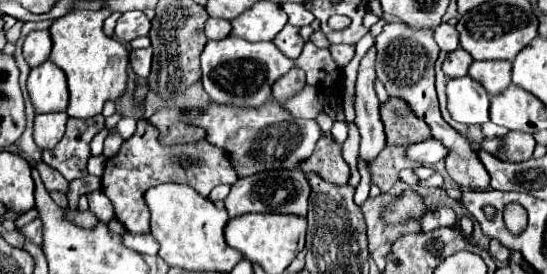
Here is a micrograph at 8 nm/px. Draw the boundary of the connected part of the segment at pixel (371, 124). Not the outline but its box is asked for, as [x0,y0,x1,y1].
[355,46,385,162]

